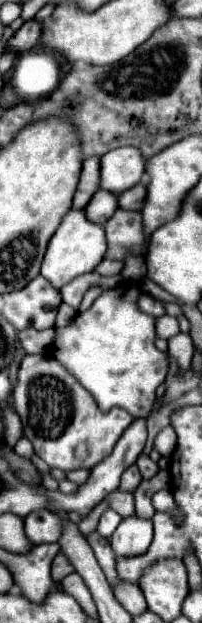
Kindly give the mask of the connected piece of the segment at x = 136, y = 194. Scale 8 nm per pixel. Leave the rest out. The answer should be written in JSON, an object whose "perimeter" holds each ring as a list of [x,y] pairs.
{"perimeter":[[[137,183],[129,191],[123,191],[117,195],[117,205],[119,209],[131,209],[131,211],[141,211],[145,201],[145,185]]]}

